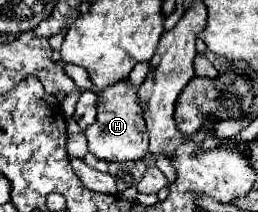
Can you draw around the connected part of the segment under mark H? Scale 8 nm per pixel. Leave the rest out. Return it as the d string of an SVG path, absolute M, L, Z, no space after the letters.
M121 80L111 88L105 88L97 100L97 122L85 130L89 152L105 162L129 162L143 158L149 146L149 138L145 132L145 122L141 116L141 108L137 104L137 90Z

